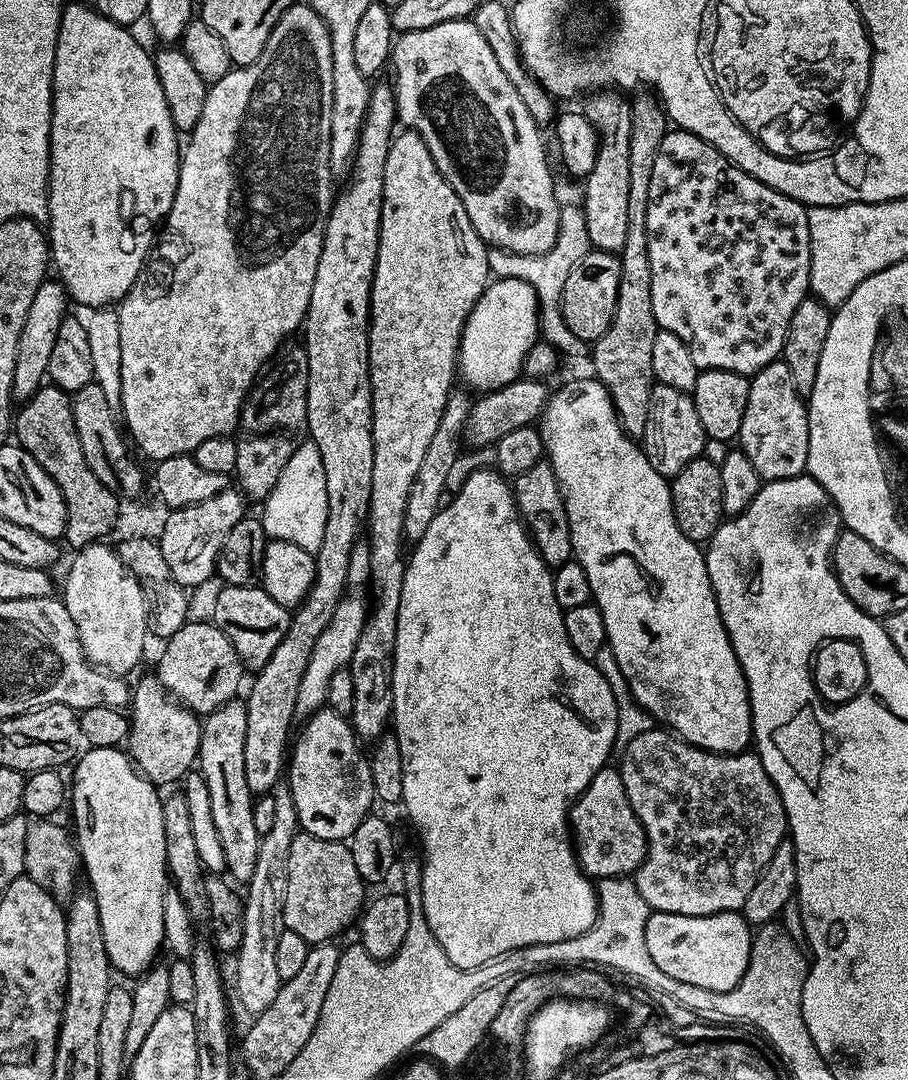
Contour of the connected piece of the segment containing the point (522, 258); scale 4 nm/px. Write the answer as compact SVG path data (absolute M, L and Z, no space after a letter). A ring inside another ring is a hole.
M565 203L560 209L560 225L554 246L537 256L530 254L518 254L507 252L505 248L489 247L488 271L496 278L518 278L526 282L536 291L536 297L540 303L540 332L543 339L549 342L555 349L566 357L584 359L589 355L590 346L585 340L575 336L566 326L560 309L560 295L566 286L566 278L570 278L570 270L592 248L590 234L586 234L586 218L583 207L579 203Z

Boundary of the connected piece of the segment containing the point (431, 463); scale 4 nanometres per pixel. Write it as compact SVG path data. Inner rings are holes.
M453 390L448 395L446 410L442 410L442 422L438 422L438 430L434 430L434 439L431 440L418 469L418 478L414 478L414 486L410 486L410 498L406 502L404 515L404 535L409 541L420 540L422 534L426 534L426 526L434 522L446 496L446 478L449 477L450 466L458 461L462 453L464 427L472 410L473 401L473 397L467 391L464 392Z

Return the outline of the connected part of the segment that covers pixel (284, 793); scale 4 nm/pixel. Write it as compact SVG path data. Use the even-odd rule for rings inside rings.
M281 782L272 789L274 802L274 826L260 838L258 858L254 862L254 874L246 882L248 893L243 893L242 942L234 954L236 960L236 996L240 1004L251 1014L266 1011L278 995L281 981L276 969L278 938L284 927L284 903L286 902L286 870L290 860L290 842L294 842L300 819L294 806L292 792L287 783Z

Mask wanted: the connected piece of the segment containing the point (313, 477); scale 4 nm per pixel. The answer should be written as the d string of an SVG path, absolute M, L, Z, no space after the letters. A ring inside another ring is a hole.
M310 438L290 454L290 462L286 462L262 508L264 513L259 513L258 519L269 538L294 542L294 546L302 546L302 550L313 554L322 546L322 534L326 531L326 470L322 470L322 454L318 454L318 446Z

